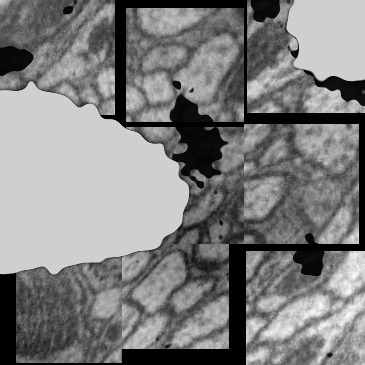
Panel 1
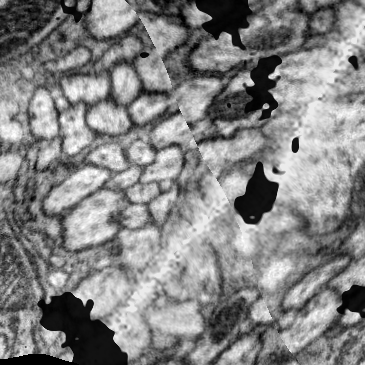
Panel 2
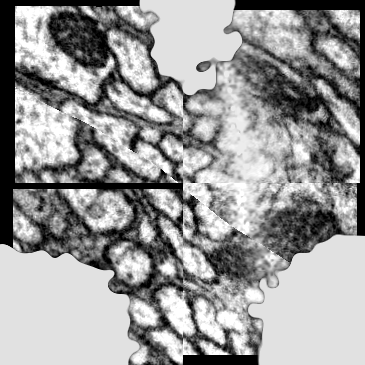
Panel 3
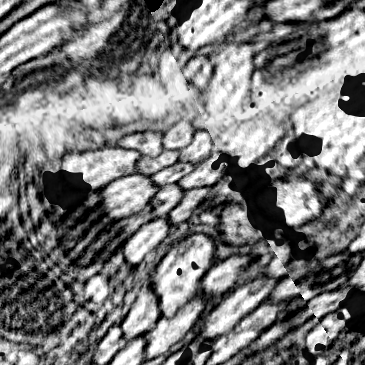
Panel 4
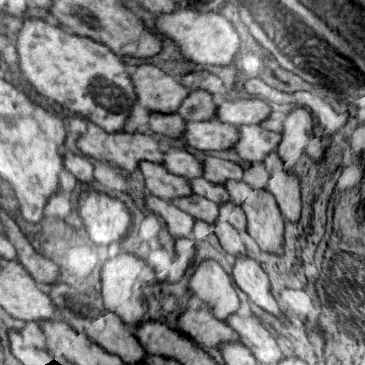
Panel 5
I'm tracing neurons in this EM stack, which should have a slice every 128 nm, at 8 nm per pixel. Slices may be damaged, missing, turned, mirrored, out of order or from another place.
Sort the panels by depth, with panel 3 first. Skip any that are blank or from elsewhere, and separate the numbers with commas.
3, 4, 1, 5, 2

